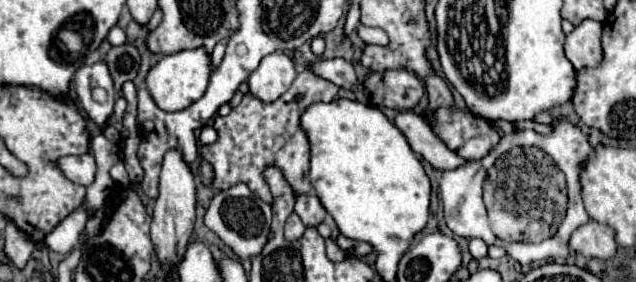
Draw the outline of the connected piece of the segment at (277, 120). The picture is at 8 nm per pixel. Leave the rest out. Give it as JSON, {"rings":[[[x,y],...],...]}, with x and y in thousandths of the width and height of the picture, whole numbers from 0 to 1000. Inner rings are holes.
{"rings":[[[475,252],[459,309],[440,344],[434,351],[431,365],[409,365],[403,344],[396,344],[393,330],[384,337],[381,365],[362,394],[362,408],[355,415],[340,415],[336,429],[336,457],[343,465],[343,500],[336,514],[318,514],[314,528],[314,550],[333,578],[336,592],[336,642],[333,642],[333,663],[336,670],[358,670],[371,649],[387,649],[393,663],[393,677],[399,677],[412,713],[425,720],[425,670],[412,628],[412,606],[418,585],[434,585],[443,599],[443,613],[450,621],[453,649],[462,663],[462,684],[465,691],[475,691],[475,684],[487,684],[491,677],[491,656],[487,656],[487,635],[484,635],[484,606],[487,606],[487,507],[484,507],[484,479],[481,465],[472,450],[472,415],[475,401],[491,372],[491,365],[519,365],[531,344],[533,312],[503,273],[497,273],[491,252]]]}

